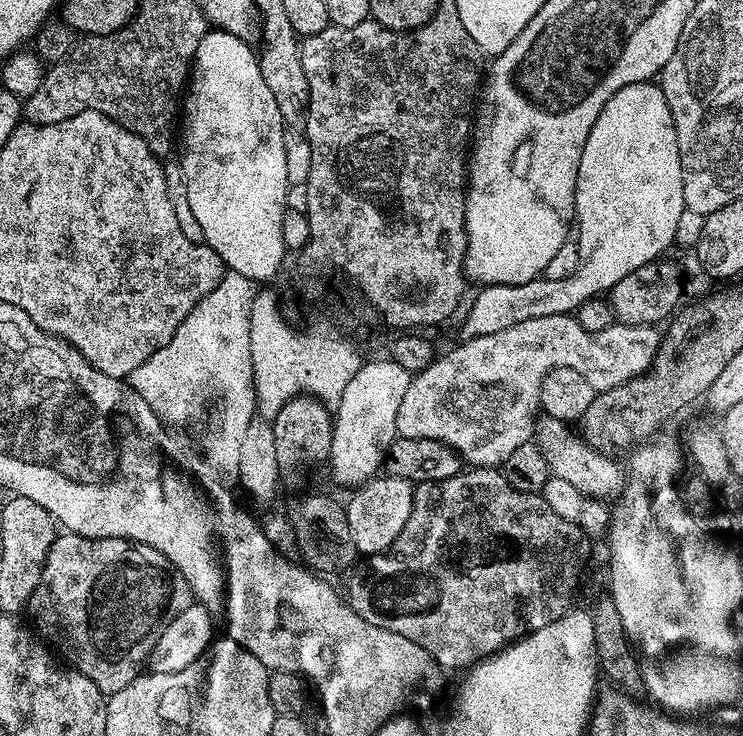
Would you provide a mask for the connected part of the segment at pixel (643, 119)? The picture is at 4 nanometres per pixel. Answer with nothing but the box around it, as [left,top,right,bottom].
[574,83,686,290]

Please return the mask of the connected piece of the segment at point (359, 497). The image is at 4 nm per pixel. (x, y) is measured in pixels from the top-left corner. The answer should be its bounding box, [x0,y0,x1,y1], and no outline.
[345,474,414,555]

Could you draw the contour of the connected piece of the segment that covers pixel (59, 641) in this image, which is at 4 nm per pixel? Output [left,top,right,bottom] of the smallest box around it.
[26,534,193,697]

